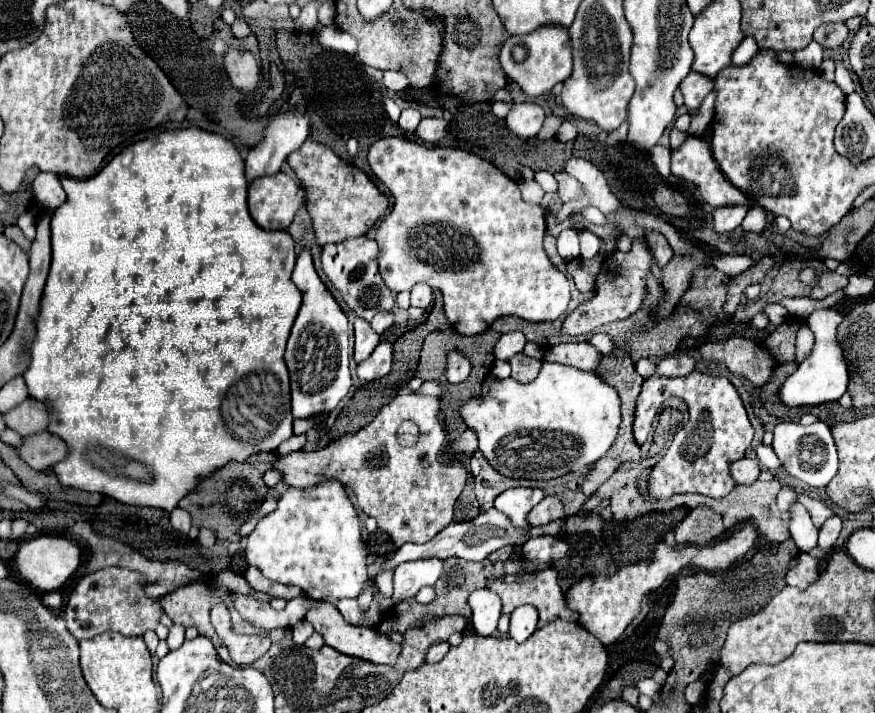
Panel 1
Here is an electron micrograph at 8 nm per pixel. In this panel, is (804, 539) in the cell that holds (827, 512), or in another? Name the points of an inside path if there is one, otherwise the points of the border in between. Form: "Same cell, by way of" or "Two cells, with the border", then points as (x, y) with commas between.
Two cells, with the border (797, 503), (802, 503), (807, 508), (807, 511), (810, 513), (812, 522), (814, 523), (814, 526), (816, 526), (816, 528), (819, 529)

